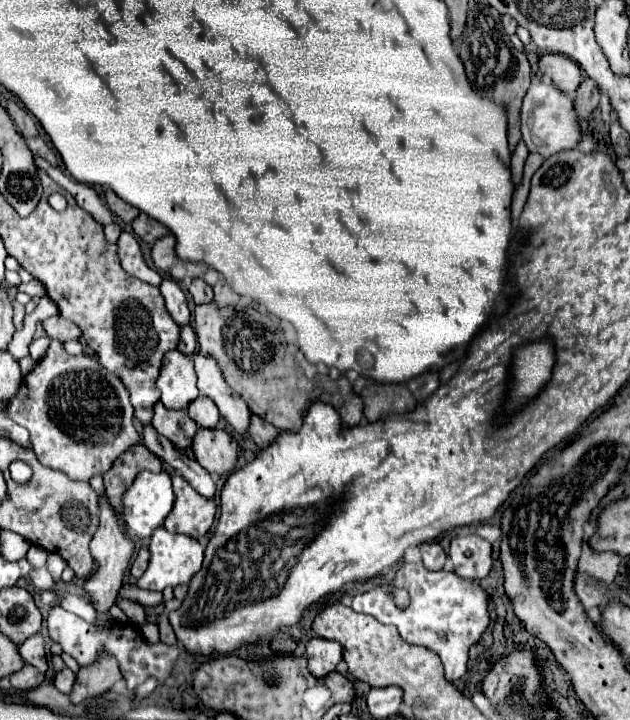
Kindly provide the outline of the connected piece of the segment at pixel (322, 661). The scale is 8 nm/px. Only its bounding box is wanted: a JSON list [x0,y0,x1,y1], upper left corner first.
[306,637,342,677]

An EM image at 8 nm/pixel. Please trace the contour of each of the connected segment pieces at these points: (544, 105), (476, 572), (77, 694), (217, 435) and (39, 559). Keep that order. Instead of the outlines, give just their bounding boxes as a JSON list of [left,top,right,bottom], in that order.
[[522,81,584,159],[450,535,492,581],[70,651,122,703],[192,429,238,475],[26,545,48,569]]

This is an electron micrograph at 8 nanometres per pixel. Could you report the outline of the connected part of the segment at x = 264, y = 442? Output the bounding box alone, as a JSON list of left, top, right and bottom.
[250,417,278,449]

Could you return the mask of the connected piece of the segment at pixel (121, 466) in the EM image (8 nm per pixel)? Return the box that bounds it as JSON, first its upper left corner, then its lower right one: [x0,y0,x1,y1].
[104,445,162,533]

